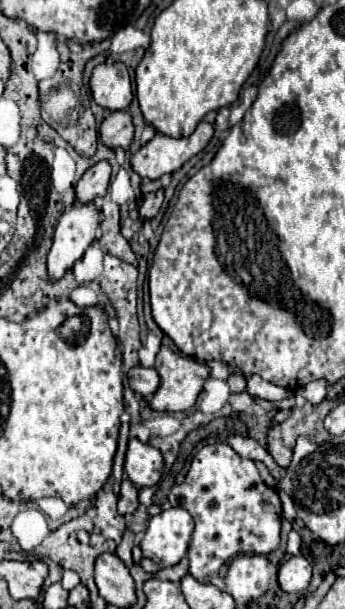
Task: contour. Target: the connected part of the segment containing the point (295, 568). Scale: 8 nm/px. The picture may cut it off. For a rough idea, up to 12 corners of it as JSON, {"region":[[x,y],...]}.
{"region":[[291,557],[279,565],[279,587],[301,593],[311,583],[311,563]]}

